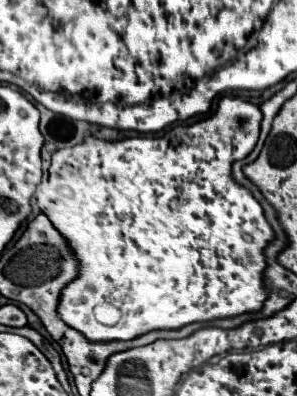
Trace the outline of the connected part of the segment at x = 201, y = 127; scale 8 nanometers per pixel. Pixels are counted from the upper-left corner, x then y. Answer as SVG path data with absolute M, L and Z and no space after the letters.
M221 98L219 108L213 116L203 118L193 124L179 124L165 132L163 136L131 136L117 142L105 142L105 140L85 140L85 144L77 144L73 148L63 148L53 154L51 166L49 166L49 178L45 186L41 186L35 192L37 206L43 214L53 220L53 226L69 240L69 246L73 248L75 256L81 260L81 272L73 284L69 284L61 296L61 318L77 328L81 334L85 334L89 340L131 340L139 334L145 334L149 330L157 328L181 328L189 322L207 322L215 318L225 316L237 316L243 312L257 312L261 310L261 304L265 300L263 290L263 248L273 238L273 230L263 218L263 208L259 202L251 196L251 192L231 178L231 164L235 160L245 158L259 138L259 126L261 126L263 114L259 106L245 102L241 98Z

